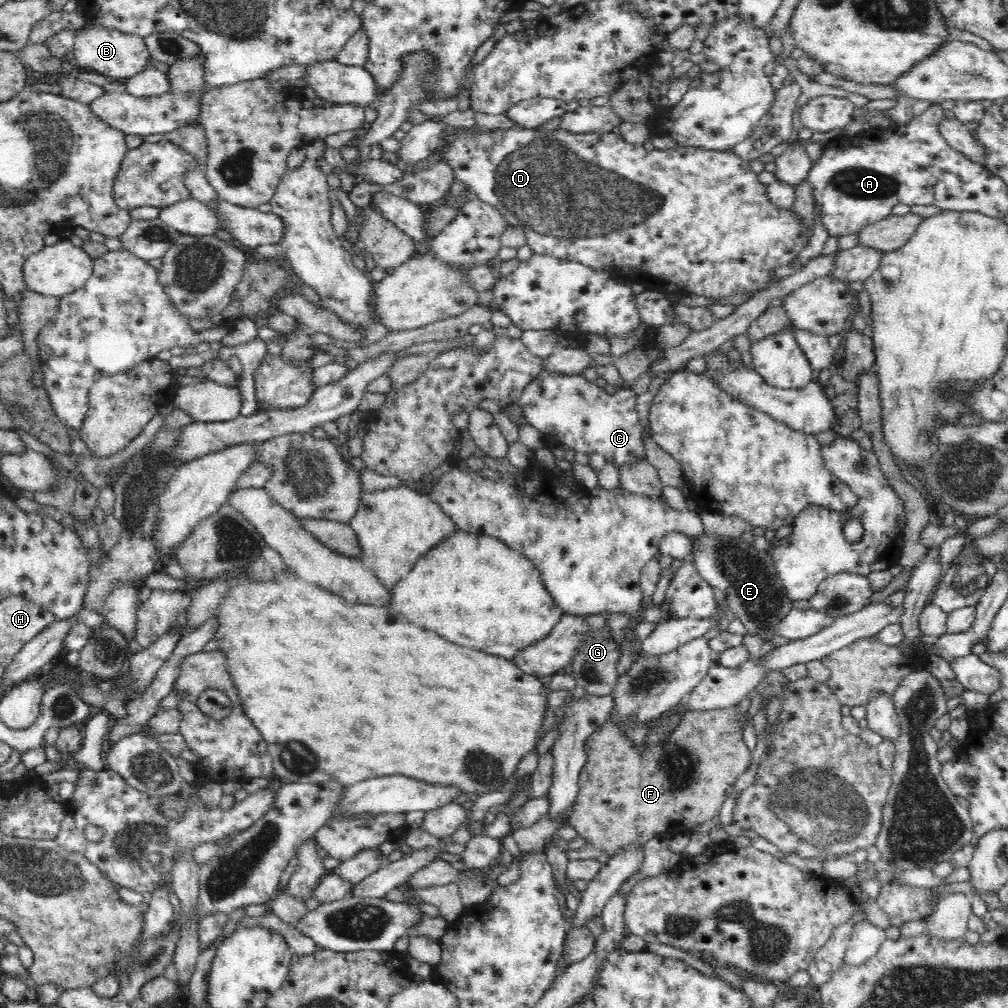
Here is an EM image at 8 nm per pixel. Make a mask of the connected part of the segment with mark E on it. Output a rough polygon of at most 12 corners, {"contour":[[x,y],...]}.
{"contour":[[741,534],[689,536],[700,576],[748,628],[751,659],[793,610],[771,552]]}

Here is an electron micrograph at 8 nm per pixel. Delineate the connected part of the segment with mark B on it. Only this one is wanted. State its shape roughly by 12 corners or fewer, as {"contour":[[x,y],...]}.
{"contour":[[75,35],[76,66],[124,81],[154,66],[144,37]]}

